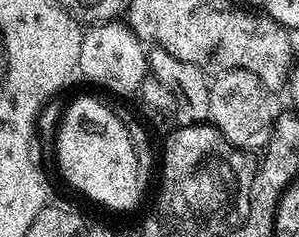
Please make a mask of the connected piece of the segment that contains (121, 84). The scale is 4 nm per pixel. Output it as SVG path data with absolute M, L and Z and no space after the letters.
M112 21L109 23L97 23L88 26L83 33L81 41L81 57L79 58L80 76L84 75L91 83L96 83L99 87L104 87L107 91L112 91L115 95L135 95L138 96L143 90L143 83L149 78L147 69L148 48L142 39L139 39L130 26L123 21Z

